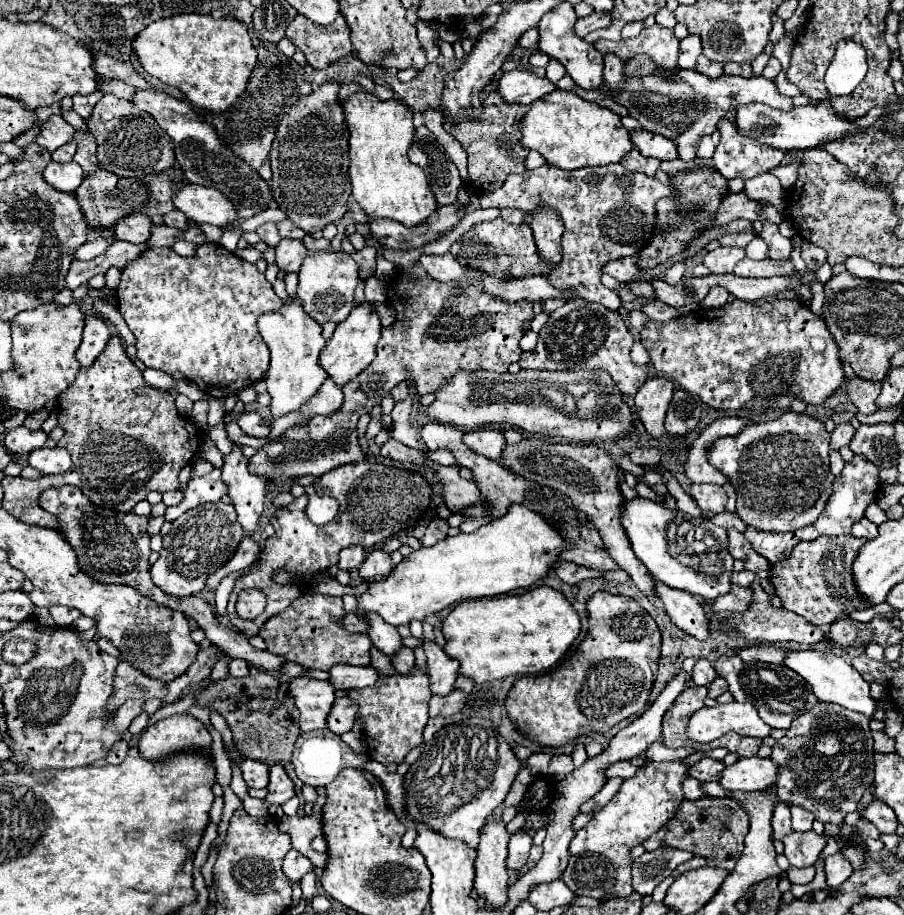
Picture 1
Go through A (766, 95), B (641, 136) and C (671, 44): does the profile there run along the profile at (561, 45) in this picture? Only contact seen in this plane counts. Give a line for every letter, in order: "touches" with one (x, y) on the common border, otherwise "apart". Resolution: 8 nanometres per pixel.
A: touches (603, 67)
B: apart
C: touches (598, 49)

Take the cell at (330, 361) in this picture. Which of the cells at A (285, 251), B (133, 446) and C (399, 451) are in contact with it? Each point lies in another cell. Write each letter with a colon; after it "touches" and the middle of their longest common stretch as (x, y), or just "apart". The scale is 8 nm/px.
A: apart
B: apart
C: apart

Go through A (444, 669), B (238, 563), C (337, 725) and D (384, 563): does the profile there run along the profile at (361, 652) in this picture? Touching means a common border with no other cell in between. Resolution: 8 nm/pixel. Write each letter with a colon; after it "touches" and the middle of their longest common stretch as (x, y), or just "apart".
A: apart
B: apart
C: apart
D: apart

